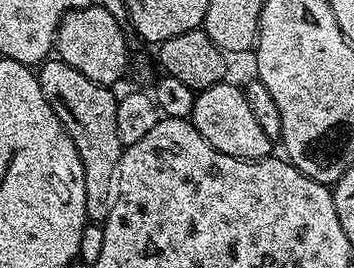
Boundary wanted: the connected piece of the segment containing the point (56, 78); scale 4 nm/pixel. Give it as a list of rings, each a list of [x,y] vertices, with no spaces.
[[[56,56],[42,62],[36,76],[39,88],[43,88],[43,96],[47,96],[47,104],[51,104],[55,116],[59,116],[63,128],[67,128],[67,136],[71,136],[79,152],[87,196],[85,217],[90,223],[103,224],[107,216],[111,216],[115,200],[119,200],[119,160],[123,147],[115,129],[118,95],[108,86],[87,80],[83,72],[71,68],[71,64],[62,62]]]

